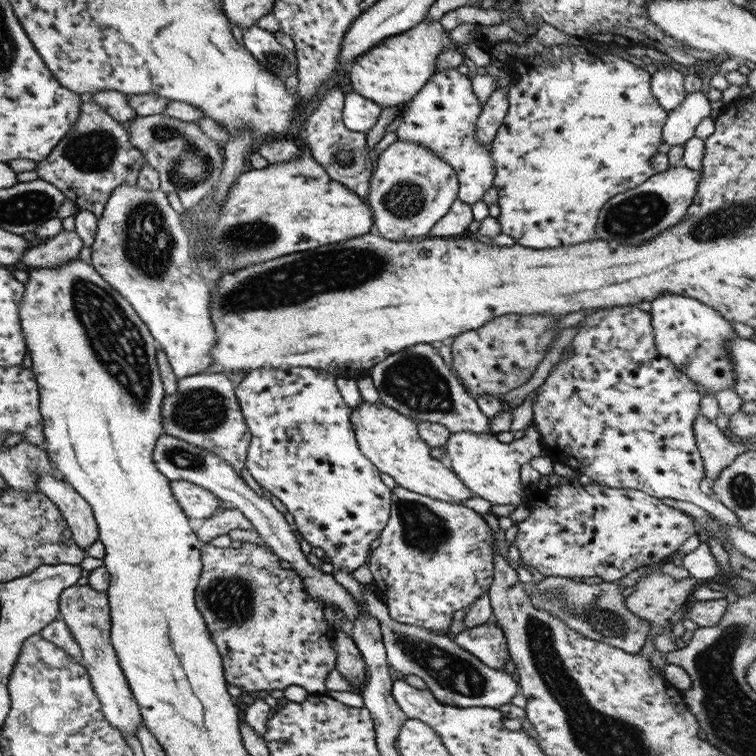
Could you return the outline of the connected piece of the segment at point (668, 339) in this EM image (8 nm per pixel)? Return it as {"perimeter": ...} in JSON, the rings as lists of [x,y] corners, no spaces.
{"perimeter":[[[661,293],[649,304],[650,325],[657,352],[685,373],[703,393],[715,394],[734,383],[732,362],[728,358],[728,340],[735,333],[713,308],[698,300],[673,293]]]}

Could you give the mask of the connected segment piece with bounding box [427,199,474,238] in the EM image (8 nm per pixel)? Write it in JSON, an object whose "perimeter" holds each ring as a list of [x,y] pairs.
{"perimeter":[[[456,199],[451,203],[449,210],[433,224],[431,230],[427,232],[427,237],[462,237],[473,219],[470,205]]]}

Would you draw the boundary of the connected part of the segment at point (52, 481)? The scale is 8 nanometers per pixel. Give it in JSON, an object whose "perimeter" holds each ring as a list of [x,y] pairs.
{"perimeter":[[[39,475],[38,490],[58,509],[65,520],[75,545],[84,551],[98,538],[97,526],[90,506],[63,479],[55,476]]]}

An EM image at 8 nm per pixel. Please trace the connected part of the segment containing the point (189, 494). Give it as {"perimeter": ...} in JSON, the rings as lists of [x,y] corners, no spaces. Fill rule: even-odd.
{"perimeter":[[[174,480],[169,488],[187,518],[209,518],[221,506],[221,499],[196,484]]]}

